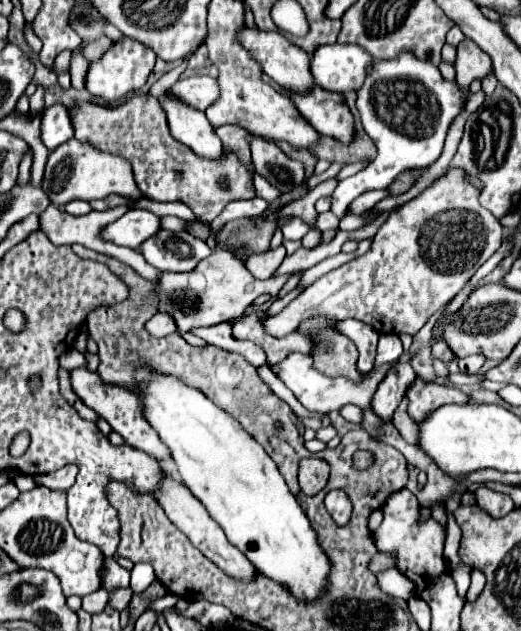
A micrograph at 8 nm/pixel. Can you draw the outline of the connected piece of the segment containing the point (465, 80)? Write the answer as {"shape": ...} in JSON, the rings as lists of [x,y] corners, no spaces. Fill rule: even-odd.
{"shape":[[[465,38],[457,46],[457,60],[455,60],[455,70],[457,70],[457,82],[465,92],[465,98],[468,98],[470,85],[475,78],[483,78],[485,74],[491,72],[491,58],[485,54],[475,42]]]}

